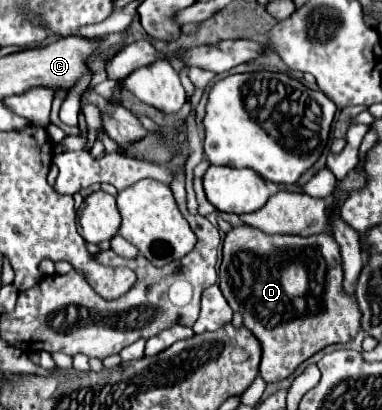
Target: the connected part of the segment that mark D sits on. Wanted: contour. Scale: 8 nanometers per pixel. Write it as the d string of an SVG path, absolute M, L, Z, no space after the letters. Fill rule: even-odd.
M250 225L232 227L224 239L224 261L220 265L220 289L232 311L244 317L244 327L256 335L262 345L260 375L266 383L282 381L300 363L332 343L348 343L360 331L360 309L356 299L344 291L344 269L340 247L332 231L310 237L268 235Z

